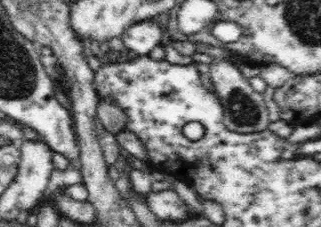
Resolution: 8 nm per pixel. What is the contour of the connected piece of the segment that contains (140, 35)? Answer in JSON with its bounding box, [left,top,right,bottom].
[121,20,166,55]

